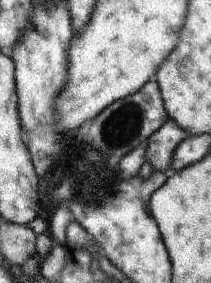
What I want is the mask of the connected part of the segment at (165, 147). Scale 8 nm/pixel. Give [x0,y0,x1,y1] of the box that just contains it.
[145,119,191,174]

